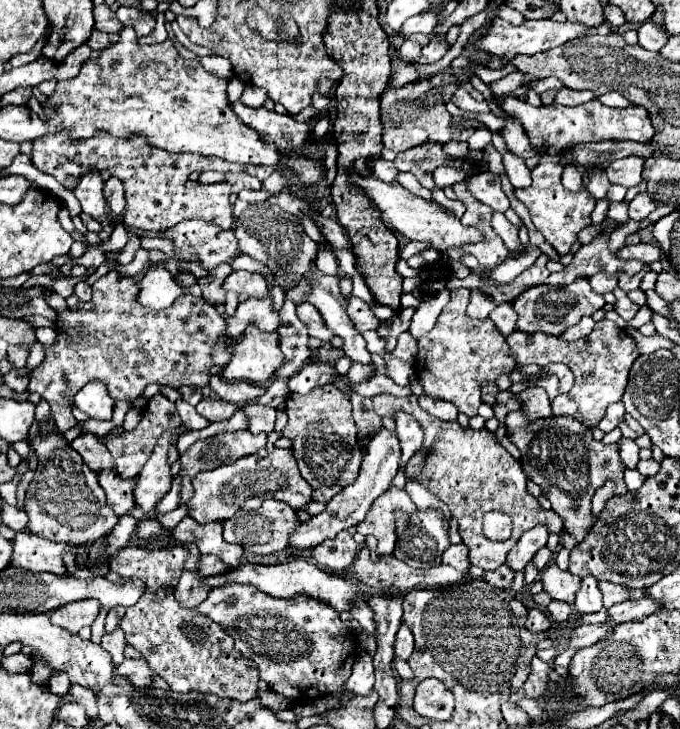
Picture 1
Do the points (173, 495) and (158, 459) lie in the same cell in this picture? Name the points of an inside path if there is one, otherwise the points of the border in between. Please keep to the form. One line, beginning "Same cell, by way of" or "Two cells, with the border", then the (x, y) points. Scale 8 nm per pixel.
Two cells, with the border (150, 513), (157, 506), (157, 503), (159, 503), (159, 501), (161, 501), (161, 499), (167, 493), (169, 493), (172, 487), (172, 480)

